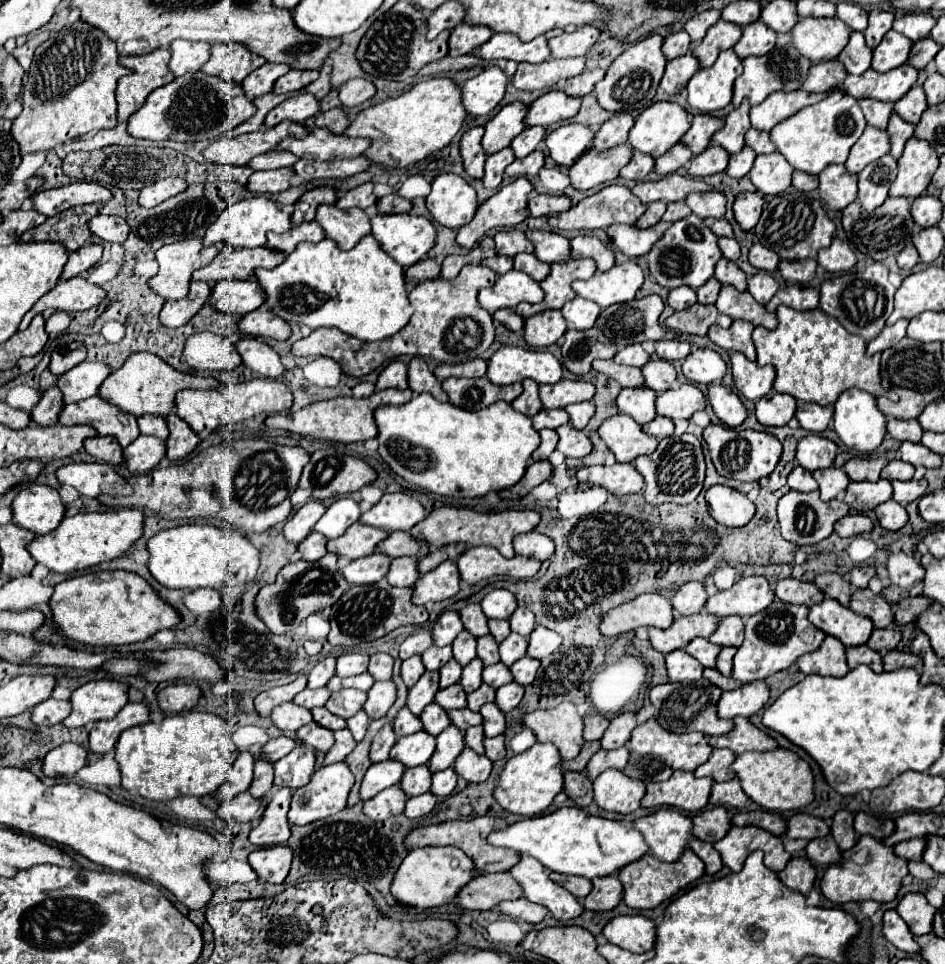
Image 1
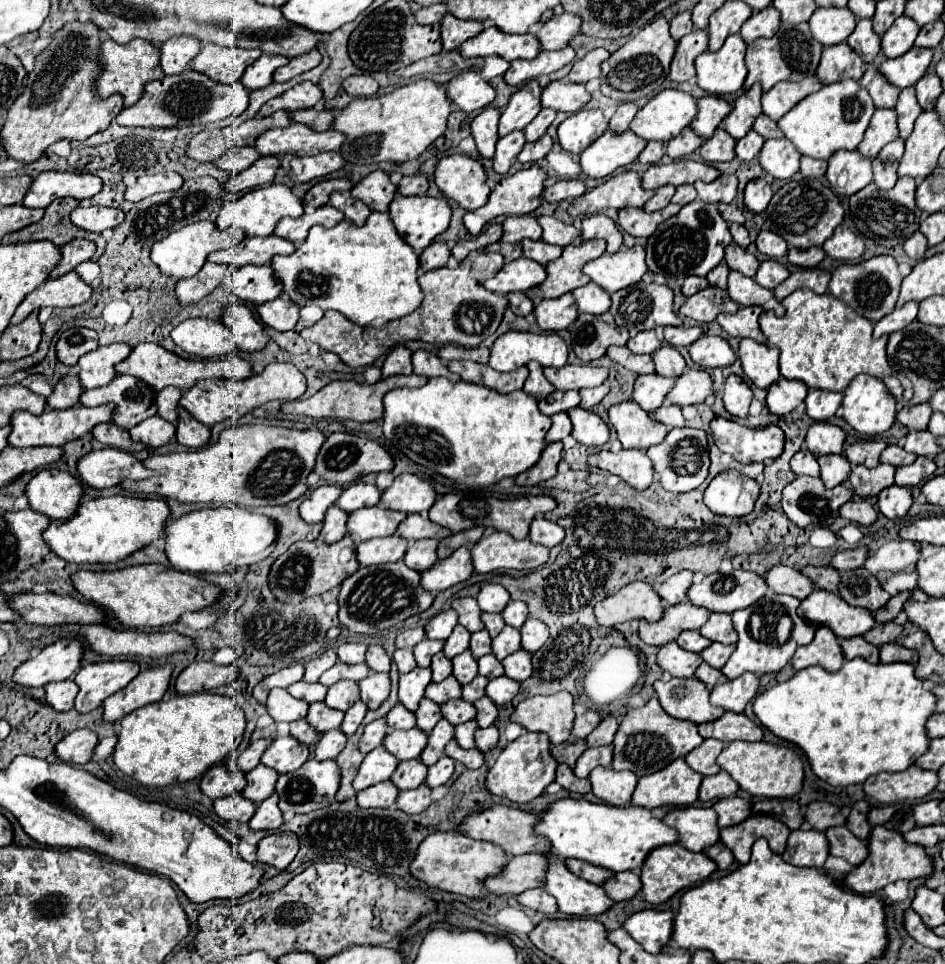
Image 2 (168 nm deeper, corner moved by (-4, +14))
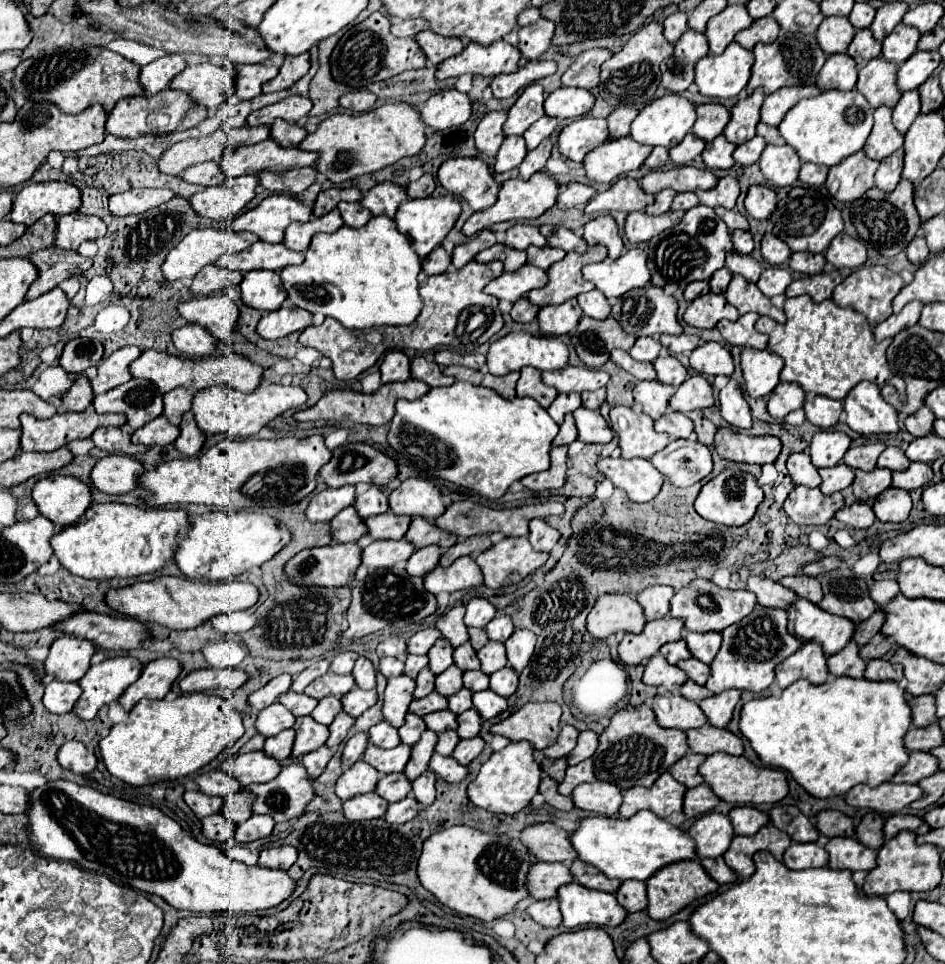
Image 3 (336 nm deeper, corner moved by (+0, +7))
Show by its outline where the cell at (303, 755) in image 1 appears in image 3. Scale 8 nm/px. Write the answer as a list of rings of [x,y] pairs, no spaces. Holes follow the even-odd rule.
[[[263,750],[249,752],[243,756],[235,756],[225,764],[225,770],[241,782],[241,786],[249,786],[253,782],[269,782],[279,774],[283,764],[279,760],[271,760]]]

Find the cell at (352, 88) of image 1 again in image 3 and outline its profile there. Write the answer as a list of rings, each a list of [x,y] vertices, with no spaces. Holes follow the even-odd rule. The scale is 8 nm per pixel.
[[[353,90],[353,92],[347,92],[341,96],[339,104],[351,112],[365,112],[369,108],[373,108],[377,96],[371,94],[369,90]]]

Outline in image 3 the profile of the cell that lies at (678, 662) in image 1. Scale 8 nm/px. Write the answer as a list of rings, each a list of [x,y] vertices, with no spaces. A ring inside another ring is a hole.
[[[657,654],[647,662],[643,682],[657,688],[661,686],[669,692],[679,692],[679,688],[687,682],[687,674],[679,666],[667,664],[667,660],[661,654]]]

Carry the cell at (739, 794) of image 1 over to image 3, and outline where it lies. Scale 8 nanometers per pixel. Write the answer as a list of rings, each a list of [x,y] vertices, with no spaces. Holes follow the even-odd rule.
[[[701,784],[701,786],[691,788],[685,794],[683,810],[685,810],[687,818],[697,818],[697,816],[701,816],[705,812],[711,812],[719,802],[721,800],[711,792],[711,786],[709,784]]]

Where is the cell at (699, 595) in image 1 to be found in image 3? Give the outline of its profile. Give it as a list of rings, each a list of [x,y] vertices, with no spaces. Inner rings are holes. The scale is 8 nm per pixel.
[[[651,586],[637,596],[637,602],[643,606],[647,620],[657,620],[669,614],[669,600],[673,594],[675,588],[671,586]]]

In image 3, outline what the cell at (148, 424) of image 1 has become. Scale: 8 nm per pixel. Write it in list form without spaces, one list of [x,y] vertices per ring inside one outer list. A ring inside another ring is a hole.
[[[175,388],[163,396],[163,416],[173,424],[179,426],[183,412],[191,408],[193,392],[187,388]]]

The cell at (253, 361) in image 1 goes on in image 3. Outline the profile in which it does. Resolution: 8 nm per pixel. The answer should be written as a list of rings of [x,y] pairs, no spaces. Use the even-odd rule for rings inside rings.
[[[225,294],[193,298],[179,306],[179,314],[187,322],[205,326],[215,338],[229,346],[231,334],[239,328],[239,310]]]

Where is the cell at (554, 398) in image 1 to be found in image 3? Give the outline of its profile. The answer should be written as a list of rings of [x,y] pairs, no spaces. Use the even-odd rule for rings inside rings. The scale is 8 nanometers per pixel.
[[[565,366],[555,372],[543,372],[543,382],[553,386],[557,392],[591,392],[599,390],[609,382],[609,374],[605,370],[591,370],[591,368],[573,368]]]

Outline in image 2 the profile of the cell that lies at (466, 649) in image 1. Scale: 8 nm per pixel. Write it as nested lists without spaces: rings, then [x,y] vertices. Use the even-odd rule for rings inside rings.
[[[455,625],[453,633],[445,639],[445,647],[443,647],[443,653],[447,659],[453,659],[455,655],[463,653],[467,649],[467,641],[469,641],[471,633],[467,633],[467,629],[463,629],[461,625]]]

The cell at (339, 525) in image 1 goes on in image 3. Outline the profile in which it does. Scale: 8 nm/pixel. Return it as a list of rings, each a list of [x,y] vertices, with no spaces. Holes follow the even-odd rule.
[[[371,486],[367,492],[359,494],[353,502],[353,508],[355,512],[365,520],[369,516],[377,516],[377,514],[383,514],[389,510],[387,506],[387,494],[377,488],[377,486]]]

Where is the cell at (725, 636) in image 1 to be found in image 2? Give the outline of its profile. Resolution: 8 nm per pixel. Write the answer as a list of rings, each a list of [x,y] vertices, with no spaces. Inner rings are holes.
[[[711,613],[707,623],[699,629],[699,633],[723,645],[735,643],[735,629],[731,629],[731,615],[727,613]]]

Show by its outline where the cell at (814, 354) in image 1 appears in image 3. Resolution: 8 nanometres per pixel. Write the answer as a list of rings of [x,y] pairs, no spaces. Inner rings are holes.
[[[797,296],[785,300],[785,324],[761,316],[755,328],[761,334],[769,336],[769,350],[785,360],[781,380],[795,382],[805,392],[823,394],[823,392],[847,392],[863,380],[875,384],[887,384],[891,380],[891,370],[885,360],[885,350],[891,340],[875,342],[873,332],[867,320],[851,310],[841,308],[833,300],[823,300],[821,304],[813,302],[809,296]]]

